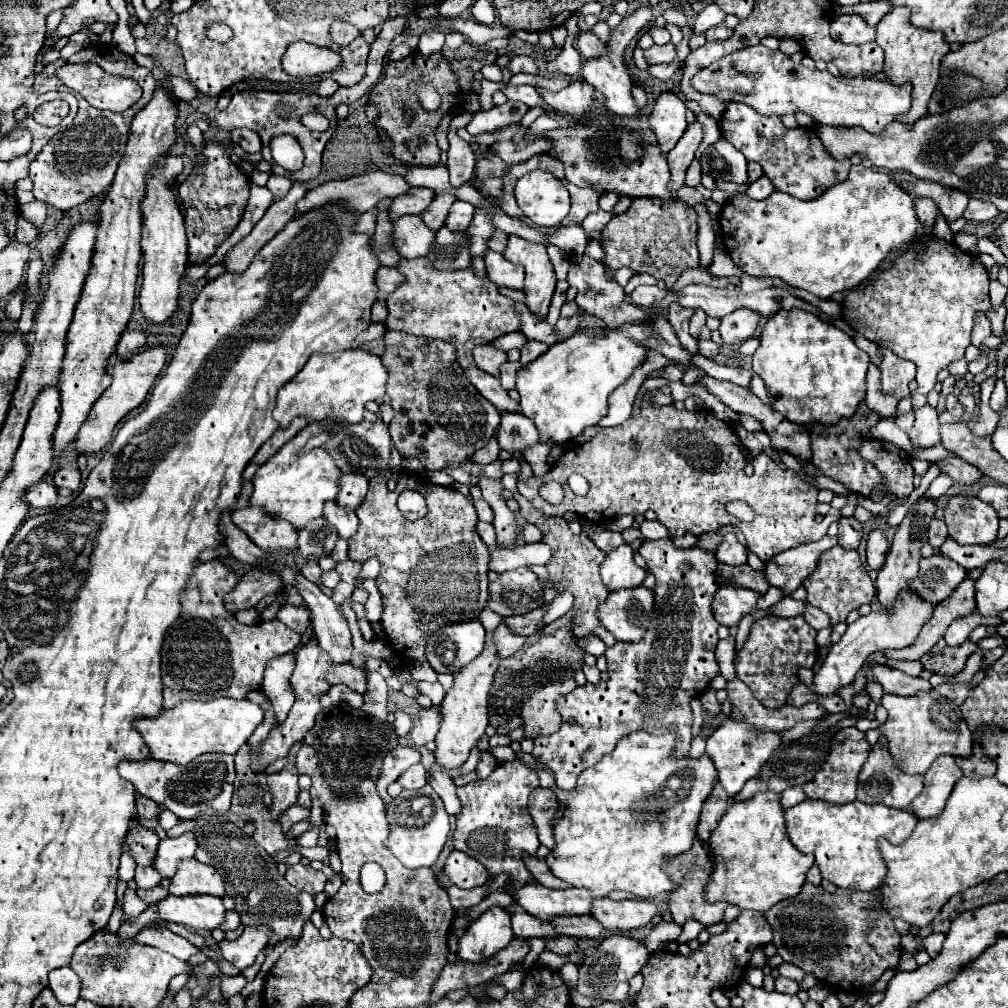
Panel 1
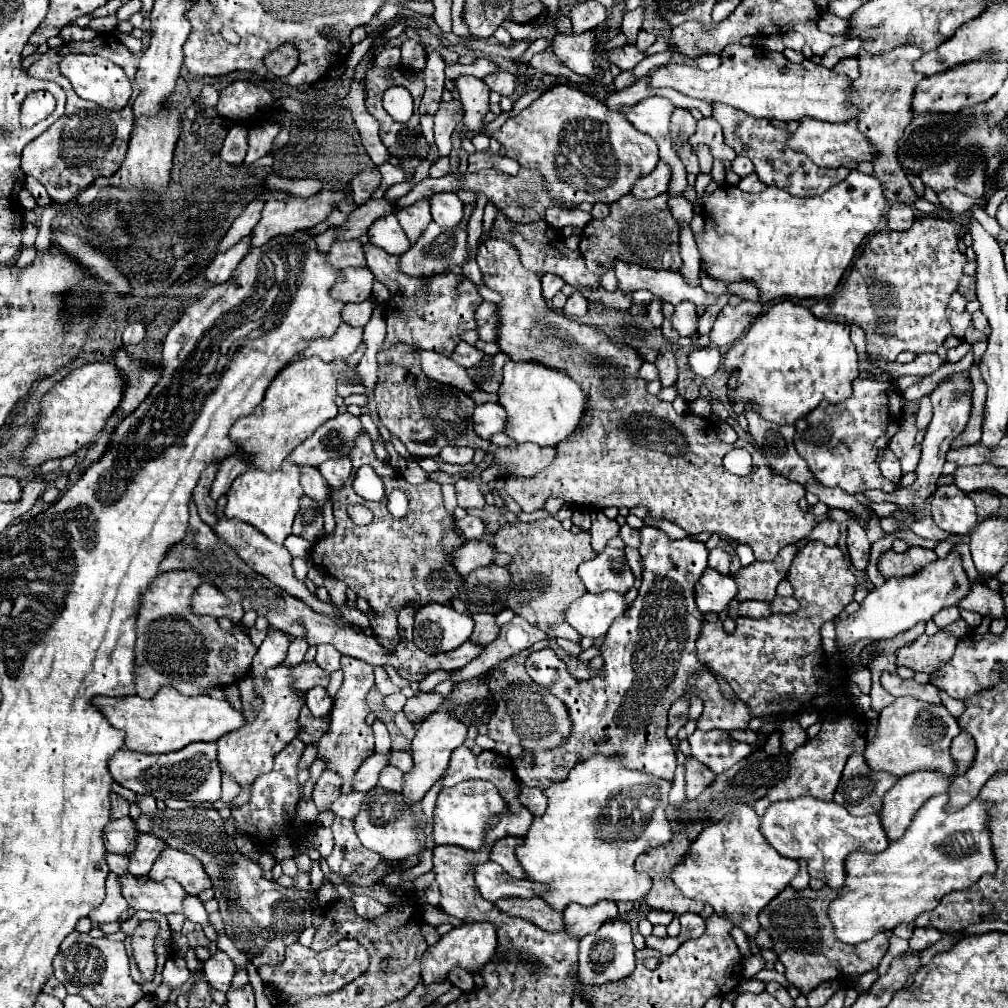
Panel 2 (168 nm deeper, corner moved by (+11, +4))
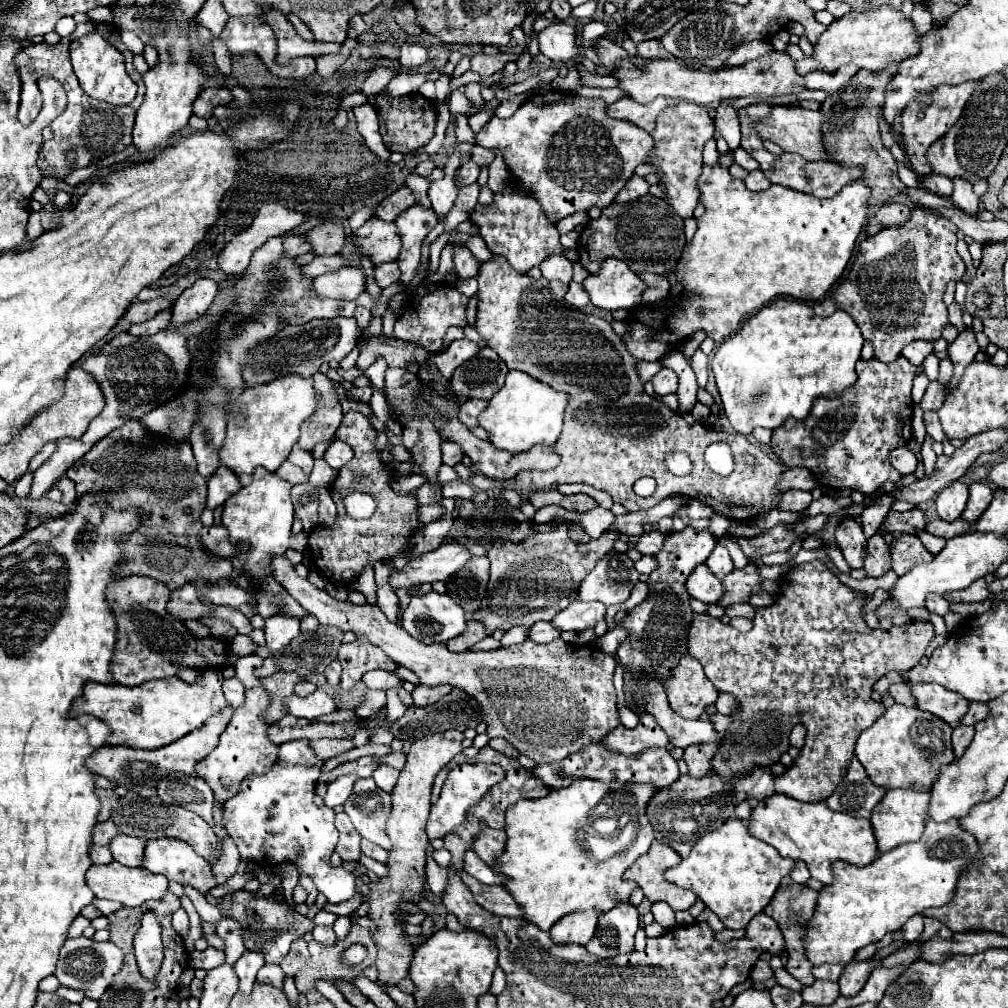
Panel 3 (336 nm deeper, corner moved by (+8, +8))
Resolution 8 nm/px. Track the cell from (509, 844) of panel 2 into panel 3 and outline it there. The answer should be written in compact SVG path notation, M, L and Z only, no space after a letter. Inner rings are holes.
M483 827L483 829L481 829L481 835L479 835L477 841L471 845L471 849L473 849L487 865L495 865L497 857L503 855L503 851L505 851L505 843L507 843L505 831L495 831L495 829Z

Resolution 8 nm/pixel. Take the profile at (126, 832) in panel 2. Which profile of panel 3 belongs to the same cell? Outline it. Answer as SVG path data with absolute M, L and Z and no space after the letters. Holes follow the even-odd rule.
M113 821L99 823L99 827L95 827L95 831L93 831L93 843L95 845L109 845L115 835L119 835L119 827L115 827Z

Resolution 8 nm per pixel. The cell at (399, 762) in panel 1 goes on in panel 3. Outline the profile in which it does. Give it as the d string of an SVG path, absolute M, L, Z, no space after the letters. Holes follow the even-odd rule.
M343 775L337 781L329 783L327 795L325 795L325 805L327 807L337 807L347 801L347 797L353 793L353 785L357 781L357 775Z

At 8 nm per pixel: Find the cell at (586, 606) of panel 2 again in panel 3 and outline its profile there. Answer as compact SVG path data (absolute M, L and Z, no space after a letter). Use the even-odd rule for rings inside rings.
M575 601L567 609L559 611L551 621L561 631L585 631L605 619L605 605L599 601Z

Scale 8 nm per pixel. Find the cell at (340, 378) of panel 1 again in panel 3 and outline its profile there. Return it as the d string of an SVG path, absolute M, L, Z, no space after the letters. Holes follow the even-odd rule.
M285 375L273 379L273 383L243 391L227 411L227 437L219 451L221 463L237 473L241 485L251 483L253 471L259 465L275 471L297 443L303 421L307 421L321 403L323 399L313 387L313 377L301 375Z

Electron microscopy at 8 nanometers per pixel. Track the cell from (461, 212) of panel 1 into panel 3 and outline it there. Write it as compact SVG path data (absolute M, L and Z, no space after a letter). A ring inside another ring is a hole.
M455 151L455 155L445 165L445 177L441 181L433 181L429 185L429 199L431 199L431 205L433 205L439 219L445 219L447 213L455 205L457 187L455 187L455 181L453 181L453 171L455 171L457 165L459 165L459 153Z

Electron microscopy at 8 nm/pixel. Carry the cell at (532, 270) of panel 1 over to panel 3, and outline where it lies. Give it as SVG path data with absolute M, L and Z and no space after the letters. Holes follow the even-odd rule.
M493 255L489 261L481 263L477 281L479 311L475 329L487 341L487 347L495 349L509 369L529 373L553 389L571 395L565 409L565 427L555 443L561 463L551 471L521 471L517 477L505 481L475 473L471 483L477 489L515 489L521 495L531 495L551 491L561 483L587 483L609 493L613 501L621 503L627 511L649 509L671 495L697 499L729 521L757 519L769 511L779 511L785 493L779 487L783 465L745 435L725 435L705 423L689 425L663 401L649 397L643 391L643 383L639 383L635 357L605 319L561 305L561 301L553 299L549 283L525 277L501 255ZM723 439L729 443L735 457L735 469L727 477L711 473L703 461L705 449ZM671 451L683 451L691 457L693 471L689 475L677 477L665 467L665 455ZM745 451L757 457L757 471L747 471L745 463L741 463L741 453ZM641 477L653 477L657 481L657 489L651 497L643 499L633 493L633 483Z

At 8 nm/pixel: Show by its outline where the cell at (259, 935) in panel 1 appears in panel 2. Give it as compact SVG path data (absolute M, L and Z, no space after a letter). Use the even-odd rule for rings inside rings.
M216 951L216 955L212 955L208 961L204 961L202 971L204 971L204 977L206 977L210 987L214 987L216 991L226 993L230 989L236 967L224 951Z

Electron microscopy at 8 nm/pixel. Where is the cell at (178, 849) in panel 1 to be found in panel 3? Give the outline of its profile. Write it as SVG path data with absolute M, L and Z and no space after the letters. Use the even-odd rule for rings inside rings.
M117 835L111 839L111 853L113 859L119 861L121 865L127 867L139 867L143 863L143 853L145 853L147 839L143 837L133 837L133 835Z

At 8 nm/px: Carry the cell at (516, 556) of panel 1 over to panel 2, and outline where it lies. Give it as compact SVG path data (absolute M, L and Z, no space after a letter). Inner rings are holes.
M464 539L464 543L450 553L452 557L452 567L458 575L468 575L470 571L478 567L486 567L492 563L496 549L488 545L486 541L470 541Z

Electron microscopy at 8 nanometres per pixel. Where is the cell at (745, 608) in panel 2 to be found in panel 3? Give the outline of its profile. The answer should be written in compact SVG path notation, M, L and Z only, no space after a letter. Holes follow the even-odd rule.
M733 603L731 607L727 607L725 615L727 615L727 617L737 617L737 615L741 615L741 617L753 619L753 617L755 617L755 611L757 611L757 607L749 605L749 603Z

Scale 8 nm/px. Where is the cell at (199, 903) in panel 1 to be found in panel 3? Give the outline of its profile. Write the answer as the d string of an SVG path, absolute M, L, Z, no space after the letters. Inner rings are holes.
M117 861L109 865L91 865L87 885L95 897L119 901L127 907L139 907L145 901L161 901L167 893L167 877L149 873L143 867L125 867Z

